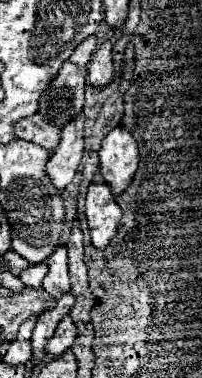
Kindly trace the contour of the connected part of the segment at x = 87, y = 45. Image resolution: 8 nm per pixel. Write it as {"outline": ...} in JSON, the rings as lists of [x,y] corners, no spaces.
{"outline":[[[92,35],[90,39],[86,39],[82,45],[78,45],[74,49],[74,53],[70,55],[70,63],[74,63],[76,67],[86,67],[90,63],[90,57],[92,57],[94,49],[96,49],[96,37]]]}

